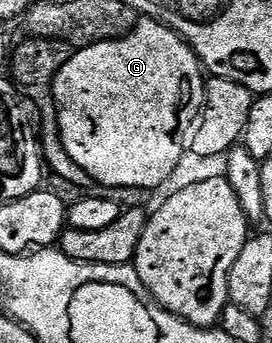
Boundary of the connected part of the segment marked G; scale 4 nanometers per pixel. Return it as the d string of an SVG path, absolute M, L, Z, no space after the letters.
M152 19L138 20L137 24L125 37L117 37L113 41L100 41L98 45L88 45L86 49L78 49L59 75L53 81L53 98L57 104L57 128L61 133L61 145L64 156L72 159L87 175L93 177L98 186L105 185L109 189L143 189L152 191L157 189L169 176L178 172L181 157L187 151L187 142L198 124L205 108L205 82L207 74L195 51L188 45L174 29L168 29L161 21Z

